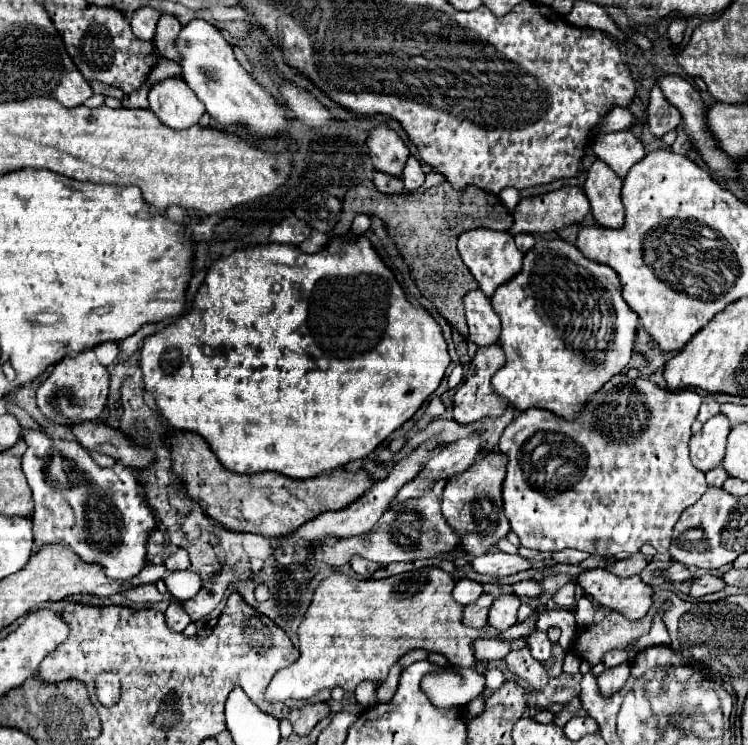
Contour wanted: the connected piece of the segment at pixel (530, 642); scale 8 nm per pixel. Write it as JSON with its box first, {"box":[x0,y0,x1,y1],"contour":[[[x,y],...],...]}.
{"box":[527,631,553,661],"contour":[[[533,631],[533,633],[527,637],[527,647],[531,649],[531,653],[533,653],[533,657],[535,657],[537,661],[547,661],[547,659],[551,659],[551,649],[553,649],[553,645],[551,645],[551,641],[549,641],[549,637],[547,637],[545,631]]]}

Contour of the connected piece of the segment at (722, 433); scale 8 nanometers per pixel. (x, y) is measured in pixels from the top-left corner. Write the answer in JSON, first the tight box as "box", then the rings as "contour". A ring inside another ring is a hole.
{"box":[689,413,731,471],"contour":[[[719,413],[709,421],[705,421],[703,429],[691,437],[689,451],[691,451],[691,461],[697,469],[709,471],[721,463],[725,455],[729,429],[731,429],[729,419],[723,413]]]}

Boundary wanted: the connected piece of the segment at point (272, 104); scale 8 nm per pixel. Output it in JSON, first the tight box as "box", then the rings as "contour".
{"box":[175,19,289,137],"contour":[[[193,19],[183,25],[175,39],[175,49],[181,55],[179,65],[183,69],[183,79],[193,89],[193,93],[205,103],[207,113],[217,121],[219,127],[241,123],[259,137],[275,137],[277,133],[287,129],[289,123],[285,121],[285,111],[237,63],[231,45],[211,23],[207,23],[205,19]]]}

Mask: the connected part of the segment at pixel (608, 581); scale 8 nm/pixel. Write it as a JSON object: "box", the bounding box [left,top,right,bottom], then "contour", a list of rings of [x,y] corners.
{"box":[579,569,653,619],"contour":[[[589,569],[589,571],[583,571],[579,575],[579,585],[585,589],[585,593],[589,593],[601,605],[615,609],[615,611],[621,611],[629,619],[641,619],[647,613],[647,609],[651,607],[653,589],[647,583],[643,583],[639,575],[617,577],[615,573],[611,573],[607,569]]]}

